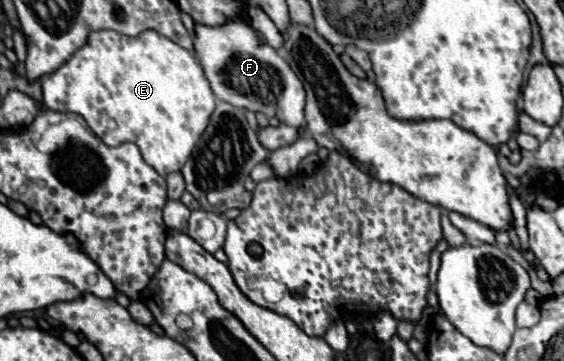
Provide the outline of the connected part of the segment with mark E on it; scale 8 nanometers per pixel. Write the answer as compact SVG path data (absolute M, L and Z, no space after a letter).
M94 31L88 43L78 49L68 63L40 81L44 89L44 105L48 109L82 115L88 127L110 147L126 141L136 143L144 161L162 177L184 167L210 121L216 101L198 59L156 31L144 31L134 39L124 37L118 31Z

